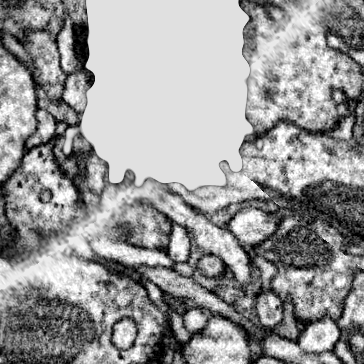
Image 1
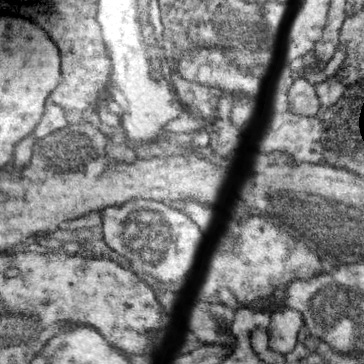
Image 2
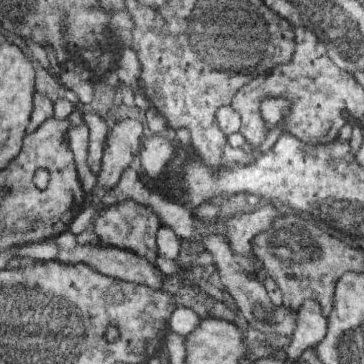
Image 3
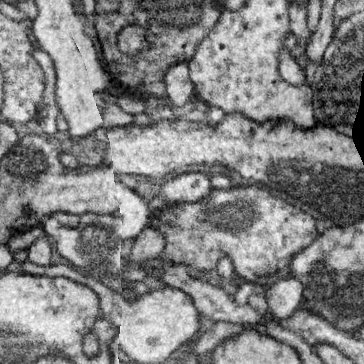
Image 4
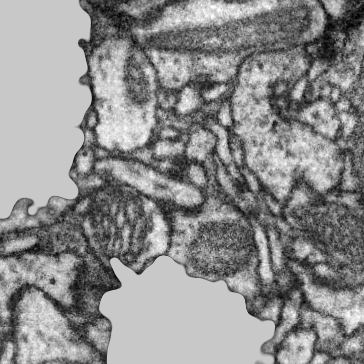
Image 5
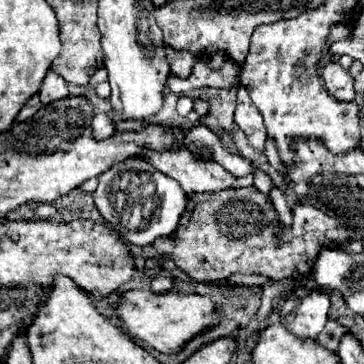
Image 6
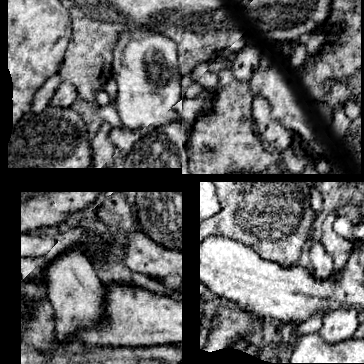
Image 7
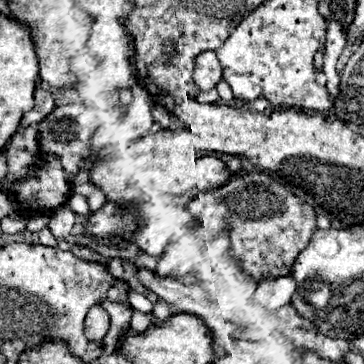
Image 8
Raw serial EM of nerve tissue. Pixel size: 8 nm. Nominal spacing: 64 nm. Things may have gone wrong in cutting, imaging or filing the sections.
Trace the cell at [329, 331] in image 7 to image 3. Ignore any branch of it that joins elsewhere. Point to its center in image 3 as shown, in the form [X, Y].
[311, 329]

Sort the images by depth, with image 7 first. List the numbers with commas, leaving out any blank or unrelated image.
7, 5, 6, 2, 4, 8, 1, 3

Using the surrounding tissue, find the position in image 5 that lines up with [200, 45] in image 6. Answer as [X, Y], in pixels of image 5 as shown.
[189, 74]

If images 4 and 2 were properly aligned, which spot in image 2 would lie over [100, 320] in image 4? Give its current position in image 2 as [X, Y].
[153, 316]

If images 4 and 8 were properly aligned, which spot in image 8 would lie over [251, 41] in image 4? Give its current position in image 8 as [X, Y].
[282, 33]

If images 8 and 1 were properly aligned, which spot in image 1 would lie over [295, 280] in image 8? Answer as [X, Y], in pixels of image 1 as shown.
[339, 325]

